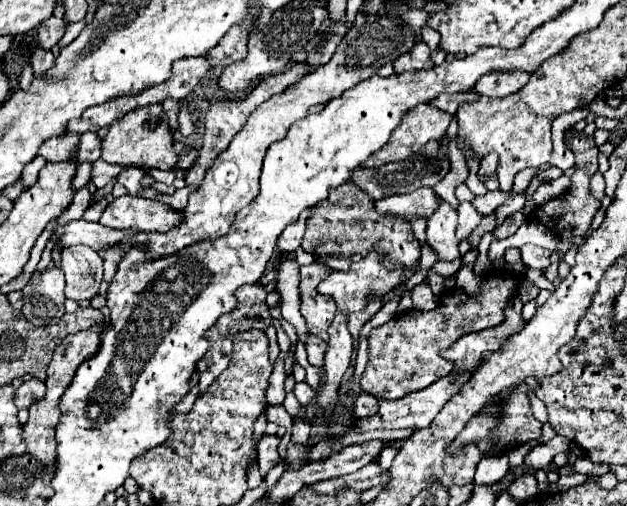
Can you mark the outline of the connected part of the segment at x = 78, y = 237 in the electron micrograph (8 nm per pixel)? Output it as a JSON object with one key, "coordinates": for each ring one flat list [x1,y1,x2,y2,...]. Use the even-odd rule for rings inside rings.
{"coordinates":[[71,221,65,227,57,227,53,231,53,235,59,235,59,247,71,247,71,245,87,245,95,251,103,251,111,245,117,245,119,241,123,241,129,235,135,235,137,231,133,229,107,229,101,223,89,223,89,221]]}

